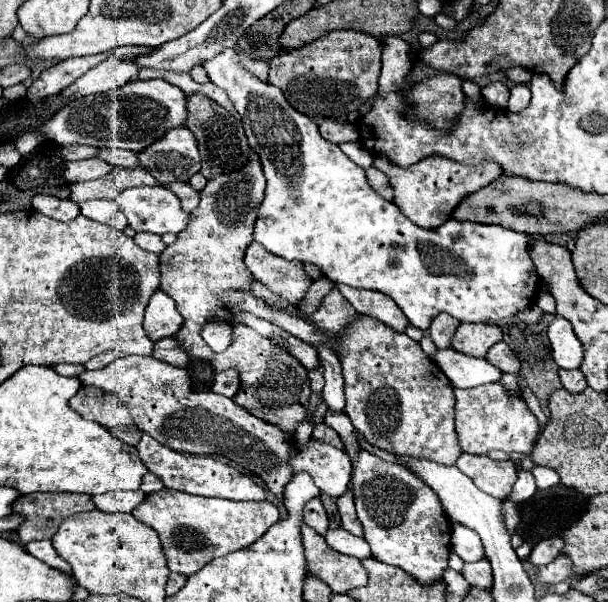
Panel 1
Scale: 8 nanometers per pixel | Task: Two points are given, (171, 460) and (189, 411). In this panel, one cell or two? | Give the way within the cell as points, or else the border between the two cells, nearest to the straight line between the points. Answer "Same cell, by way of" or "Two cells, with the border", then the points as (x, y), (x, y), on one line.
Two cells, with the border (143, 433), (148, 433), (153, 439), (162, 443), (165, 447), (173, 449), (173, 451), (198, 456), (213, 456)

